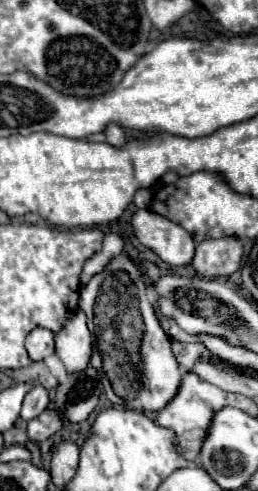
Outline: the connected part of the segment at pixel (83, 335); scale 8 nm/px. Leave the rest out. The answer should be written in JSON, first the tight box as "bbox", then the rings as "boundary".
{"bbox":[55,309,93,373],"boundary":[[[81,309],[61,329],[61,333],[55,335],[55,347],[57,347],[55,353],[65,363],[67,373],[83,371],[89,365],[89,359],[93,353],[93,341],[91,341],[91,333],[87,329],[85,313]]]}

